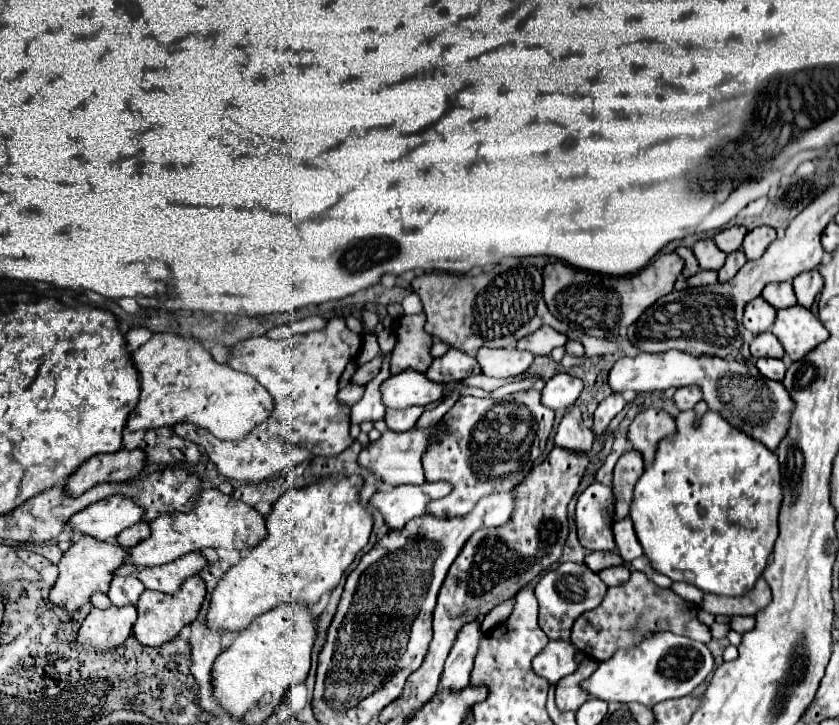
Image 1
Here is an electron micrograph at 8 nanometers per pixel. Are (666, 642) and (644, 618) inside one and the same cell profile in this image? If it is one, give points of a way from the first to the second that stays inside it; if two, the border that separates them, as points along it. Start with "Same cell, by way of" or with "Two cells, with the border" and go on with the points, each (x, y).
Two cells, with the border (608, 660), (619, 649), (630, 649), (639, 646), (644, 640), (650, 639), (662, 632), (673, 632), (674, 634), (685, 636), (690, 640), (707, 645)

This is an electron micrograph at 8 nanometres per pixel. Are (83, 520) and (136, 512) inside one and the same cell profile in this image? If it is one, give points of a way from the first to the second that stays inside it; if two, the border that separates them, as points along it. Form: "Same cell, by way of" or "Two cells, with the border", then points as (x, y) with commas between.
Same cell, by way of (89, 527)

